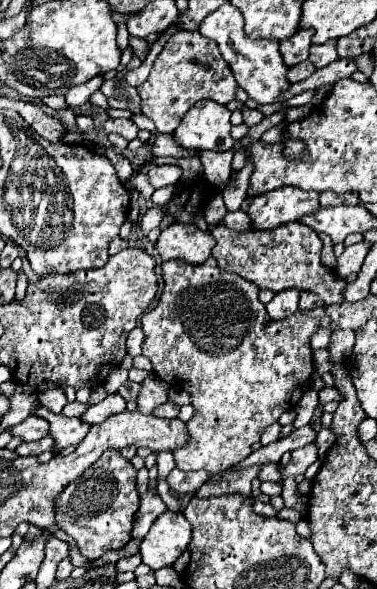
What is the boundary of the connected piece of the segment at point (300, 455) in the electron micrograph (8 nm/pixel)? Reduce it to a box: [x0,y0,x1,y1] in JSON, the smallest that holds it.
[281,444,317,476]

